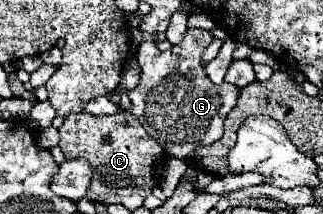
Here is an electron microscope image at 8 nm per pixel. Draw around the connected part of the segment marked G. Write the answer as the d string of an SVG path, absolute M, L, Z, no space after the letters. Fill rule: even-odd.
M190 28L182 45L160 51L156 47L156 33L144 33L144 41L136 53L142 67L142 79L140 85L130 91L132 113L144 125L146 133L156 139L168 155L178 159L190 157L200 145L212 145L224 133L224 119L238 99L240 89L236 85L214 85L200 65L200 57L210 41L210 31Z

